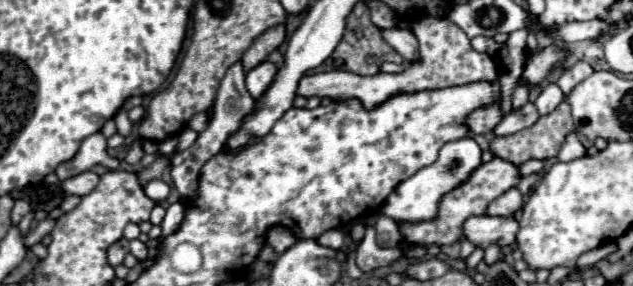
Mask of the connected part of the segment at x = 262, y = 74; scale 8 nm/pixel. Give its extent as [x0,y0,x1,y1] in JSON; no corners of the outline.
[245,62,277,98]

